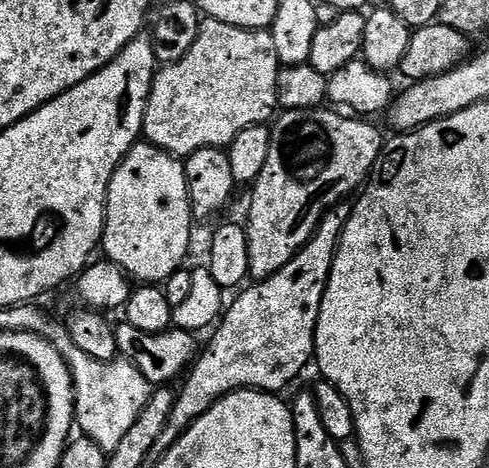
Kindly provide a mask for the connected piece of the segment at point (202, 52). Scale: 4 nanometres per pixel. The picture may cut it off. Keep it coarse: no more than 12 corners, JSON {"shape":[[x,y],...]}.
{"shape":[[205,19],[164,64],[144,138],[228,148],[279,107],[272,30]]}

